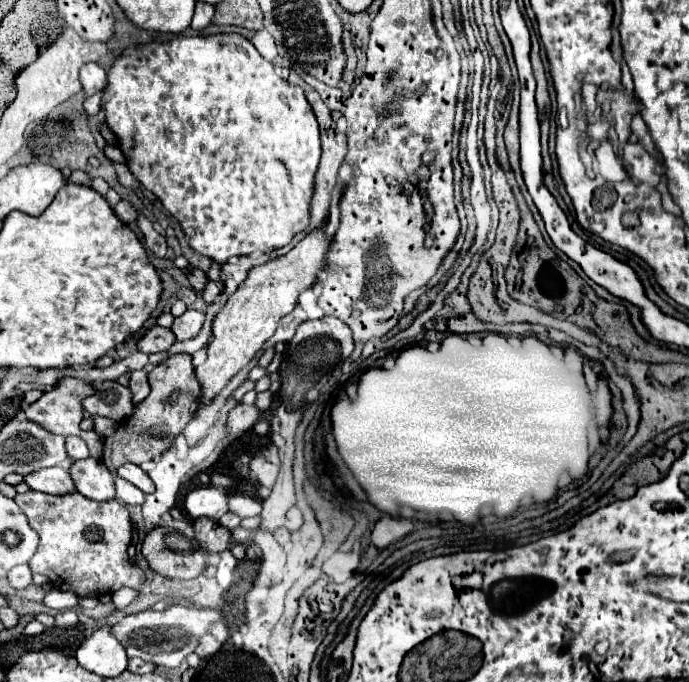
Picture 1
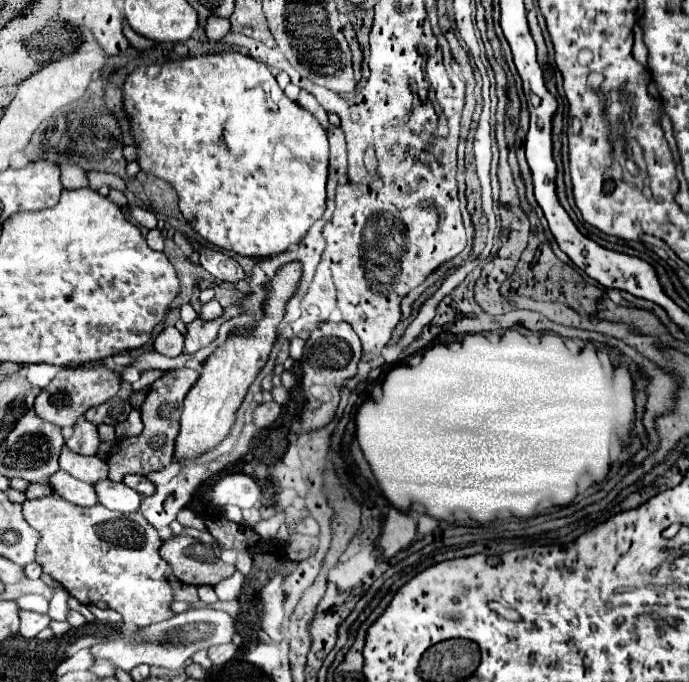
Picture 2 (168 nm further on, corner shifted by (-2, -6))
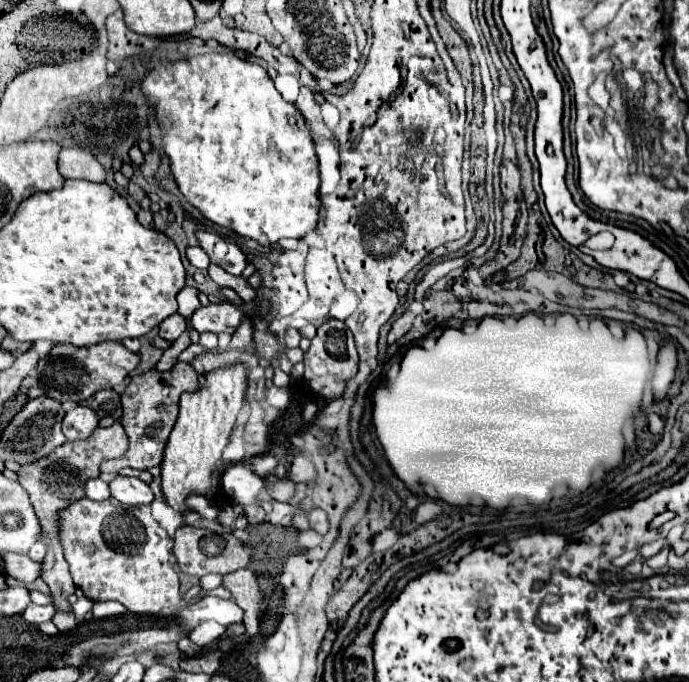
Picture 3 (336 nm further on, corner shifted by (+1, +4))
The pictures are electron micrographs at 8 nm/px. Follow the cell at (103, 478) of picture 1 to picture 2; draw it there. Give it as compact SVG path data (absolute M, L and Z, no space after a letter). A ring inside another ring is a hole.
M100 480L94 484L98 502L110 510L120 510L120 512L134 512L140 506L140 494L132 488L128 488L122 482L112 482L112 480Z

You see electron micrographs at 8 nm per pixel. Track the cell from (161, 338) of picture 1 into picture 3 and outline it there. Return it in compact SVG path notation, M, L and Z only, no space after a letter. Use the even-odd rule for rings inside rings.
M171 314L171 316L167 316L165 322L161 322L161 326L159 326L159 336L173 342L173 340L177 340L177 338L183 334L185 328L187 328L185 318L183 318L181 314Z

